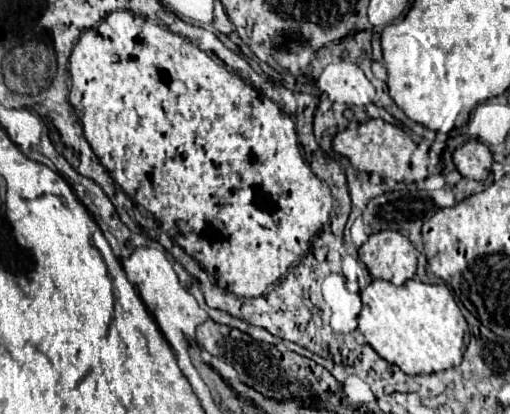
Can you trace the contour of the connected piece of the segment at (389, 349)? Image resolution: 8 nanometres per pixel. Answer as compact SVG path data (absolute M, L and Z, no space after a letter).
M413 277L397 287L389 281L375 279L361 291L361 301L361 335L387 363L397 365L403 373L425 375L461 363L467 349L465 331L469 326L447 285L427 285Z

